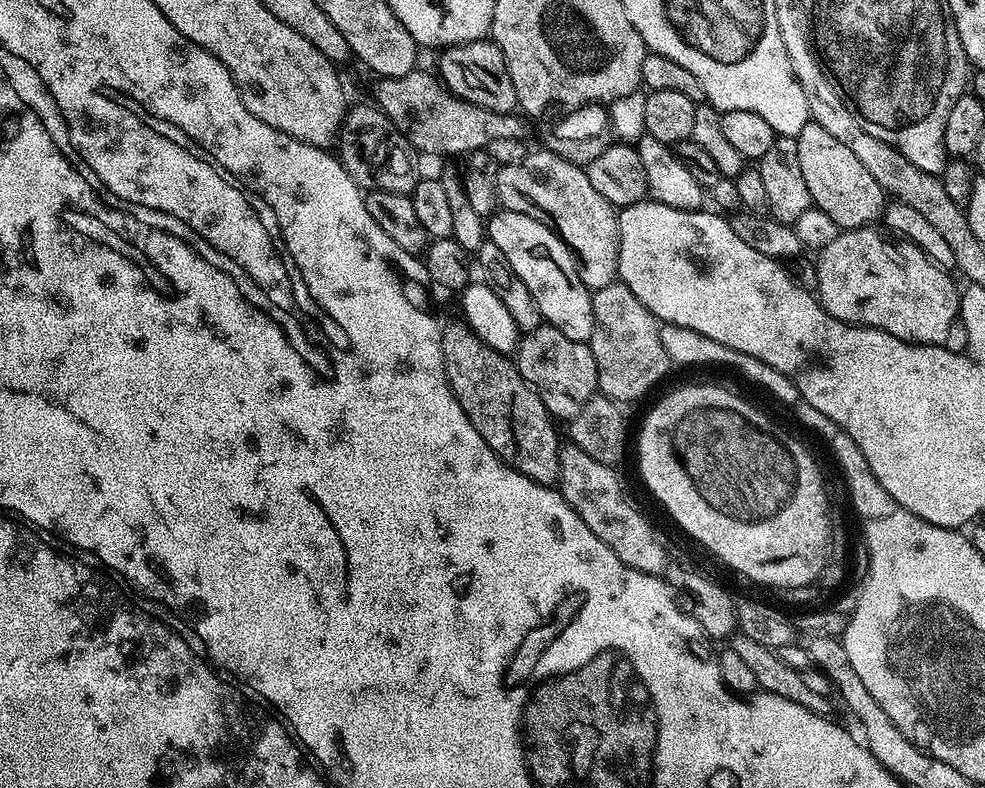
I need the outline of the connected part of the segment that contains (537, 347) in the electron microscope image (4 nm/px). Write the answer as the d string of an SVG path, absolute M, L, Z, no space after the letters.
M542 322L532 332L523 333L522 339L519 341L518 347L514 352L514 363L517 370L522 374L522 378L539 394L542 398L542 402L546 406L549 416L553 418L559 418L561 416L564 422L568 422L573 416L576 416L583 408L583 404L592 396L597 395L598 392L598 366L594 362L594 354L592 353L591 347L583 340L575 340L574 338L566 338L566 334L562 334L562 330L558 330L553 324Z

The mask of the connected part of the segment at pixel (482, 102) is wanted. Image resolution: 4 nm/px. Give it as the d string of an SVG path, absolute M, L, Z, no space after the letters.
M491 39L471 40L469 44L453 44L439 53L439 79L448 91L471 104L495 112L512 112L517 107L514 82L506 70L506 58Z

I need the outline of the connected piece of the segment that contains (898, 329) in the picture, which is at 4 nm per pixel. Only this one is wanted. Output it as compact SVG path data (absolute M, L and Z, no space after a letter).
M872 226L844 230L838 238L834 238L834 242L830 242L830 246L819 249L815 291L821 306L843 324L877 328L894 338L904 340L907 344L943 346L946 333L962 312L961 289L959 292L952 285L952 280L948 277L951 275L937 266L918 245L903 238L889 238L883 231L880 233L875 232L876 230Z

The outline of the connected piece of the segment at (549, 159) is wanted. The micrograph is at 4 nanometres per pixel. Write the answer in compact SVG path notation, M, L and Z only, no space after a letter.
M547 150L539 151L529 151L520 162L499 169L494 177L497 201L507 211L526 214L551 228L571 248L572 255L576 258L578 278L582 278L589 290L610 286L617 279L620 270L620 217L617 209L609 200L602 198L602 194L598 194L594 186L590 186L590 178L581 165L566 162L561 156Z

